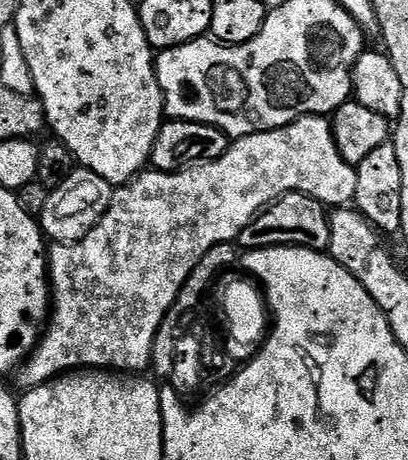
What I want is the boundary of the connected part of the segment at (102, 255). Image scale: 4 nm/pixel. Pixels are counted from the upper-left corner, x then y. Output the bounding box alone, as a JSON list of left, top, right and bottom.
[21,116,356,389]

